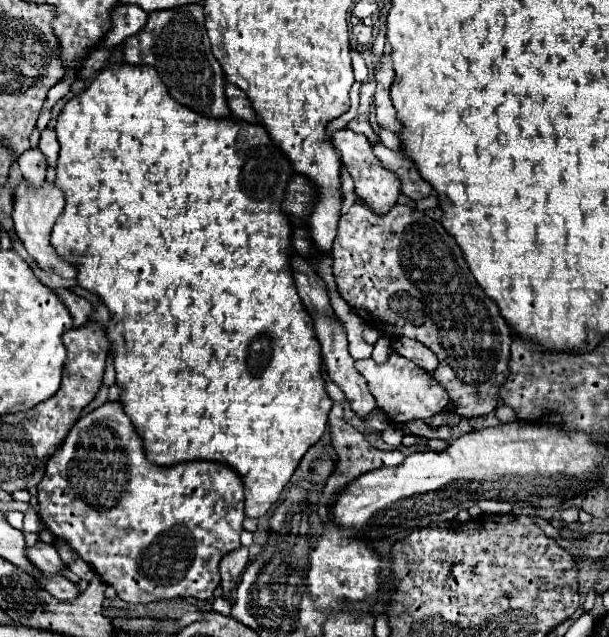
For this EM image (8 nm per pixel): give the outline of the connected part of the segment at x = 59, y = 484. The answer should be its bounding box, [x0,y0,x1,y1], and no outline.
[37,400,245,604]

